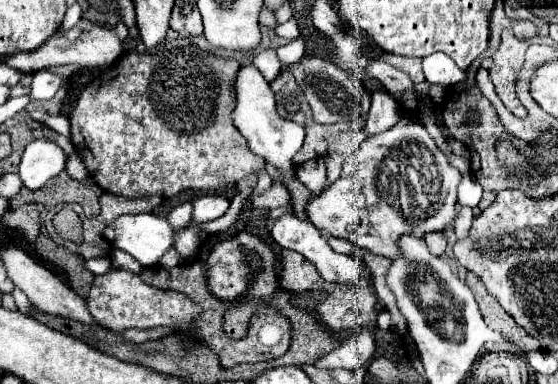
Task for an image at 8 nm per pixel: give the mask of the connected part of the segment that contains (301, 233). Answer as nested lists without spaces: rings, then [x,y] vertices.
[[[293,213],[281,215],[281,217],[277,219],[277,223],[275,223],[275,227],[271,229],[271,235],[273,235],[273,239],[275,239],[283,249],[297,251],[297,253],[301,253],[309,263],[313,263],[315,269],[317,269],[317,273],[327,282],[355,287],[355,285],[359,283],[359,279],[361,279],[361,273],[367,271],[362,258],[351,257],[335,252],[315,225],[311,225],[309,221],[301,221],[301,219],[299,219],[297,215],[293,215]]]

